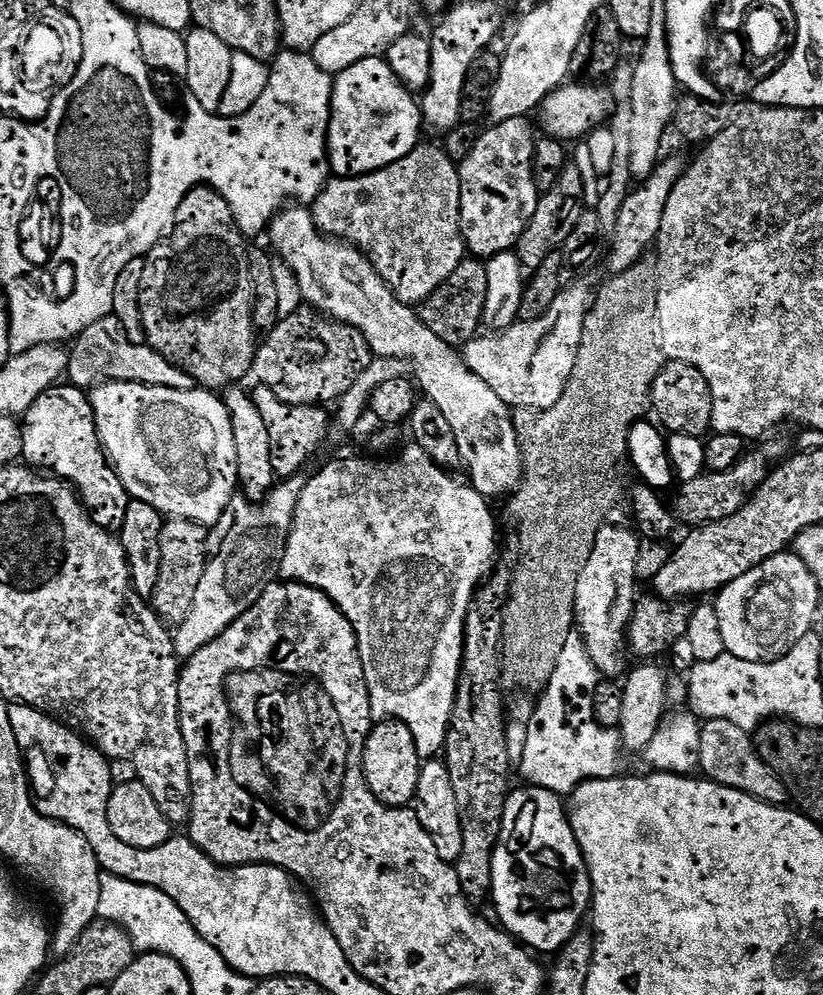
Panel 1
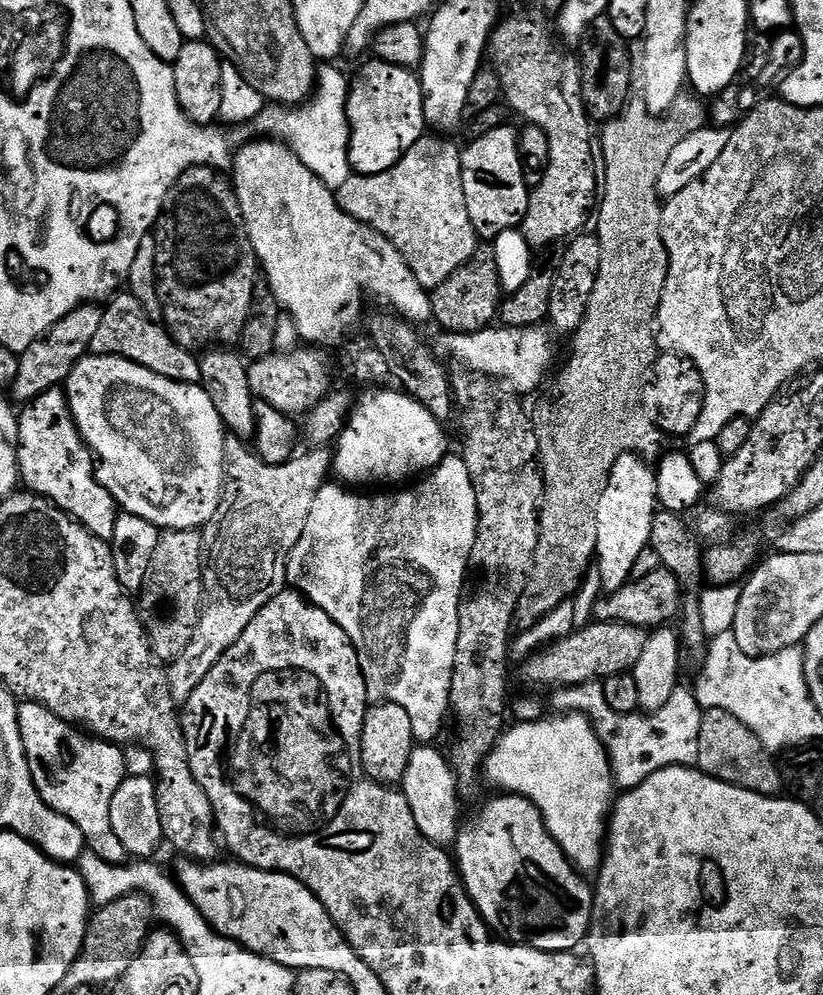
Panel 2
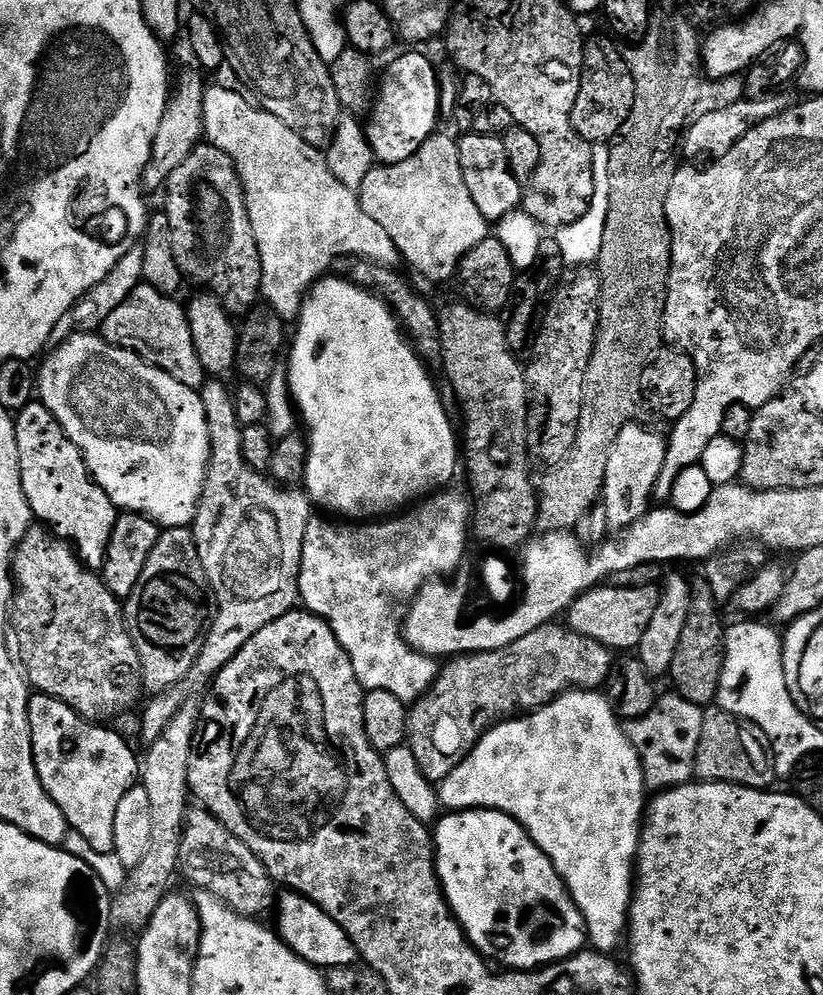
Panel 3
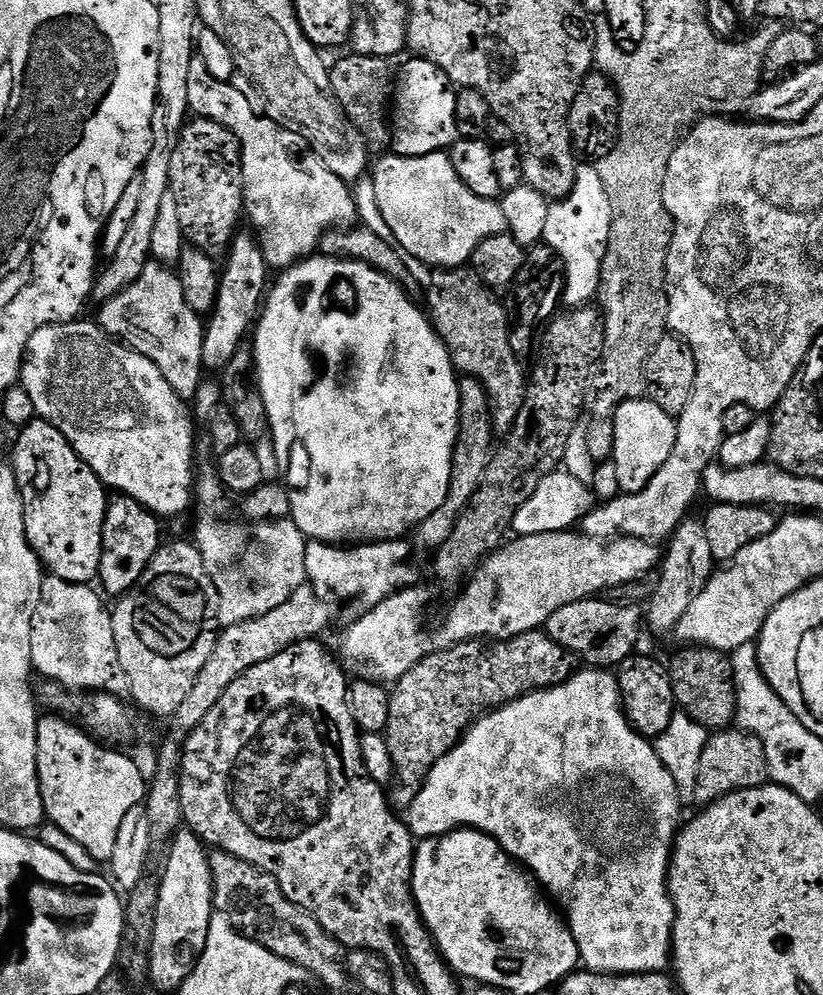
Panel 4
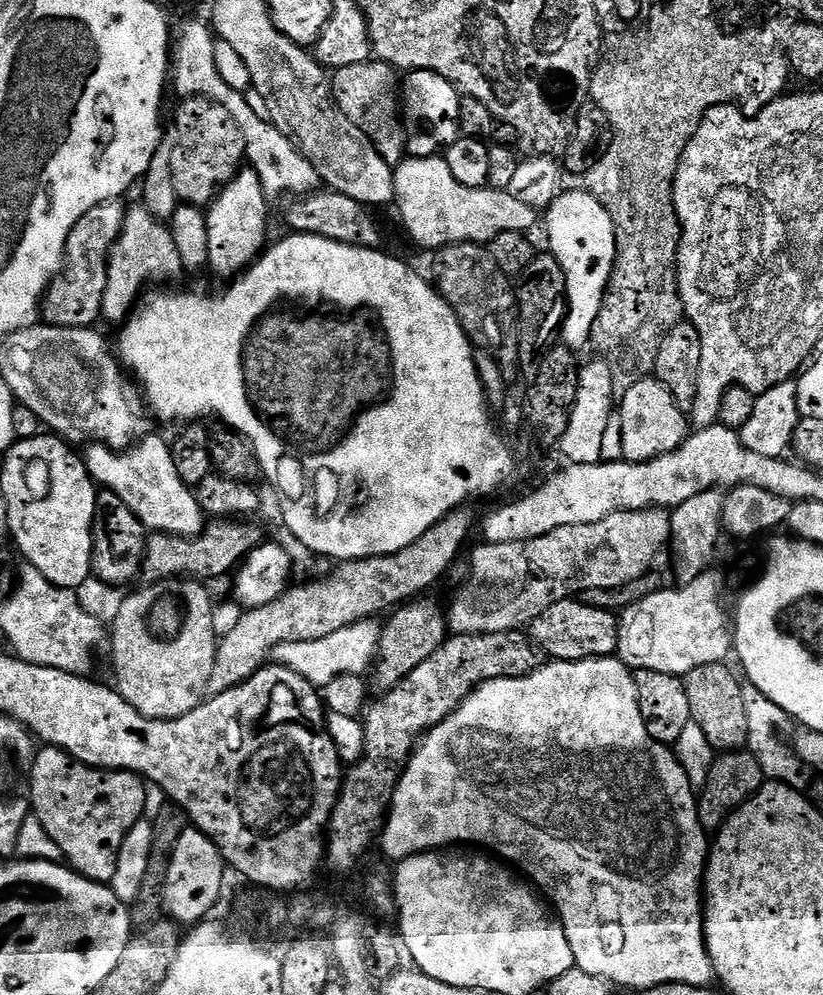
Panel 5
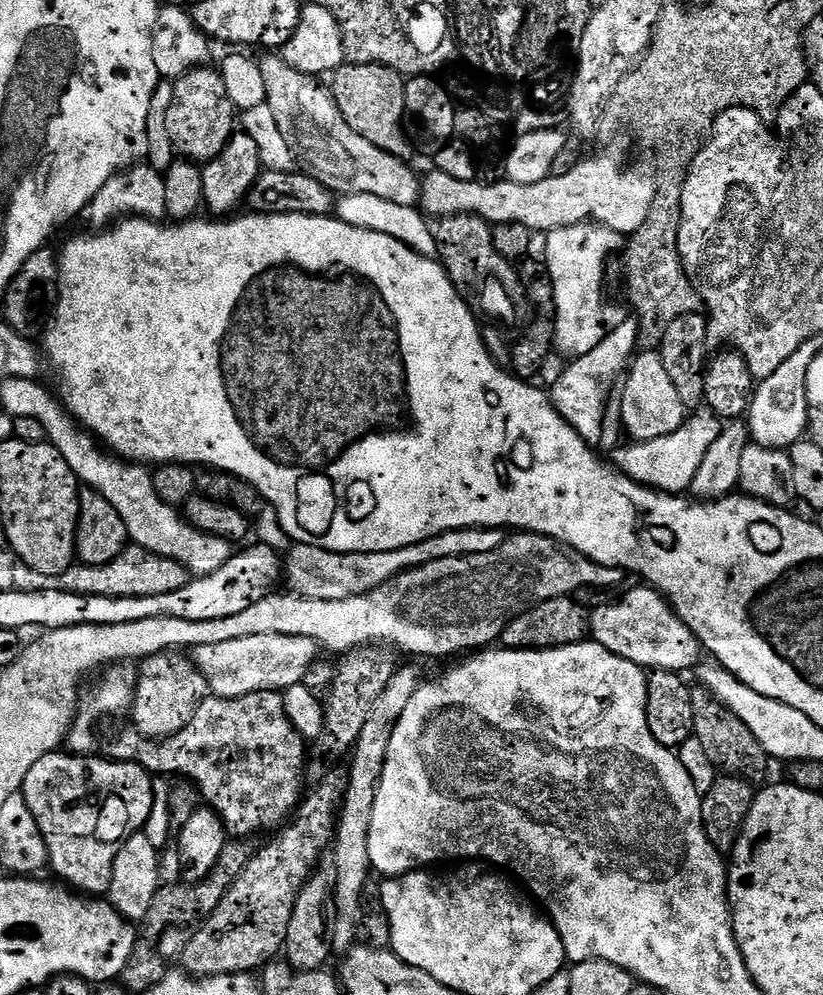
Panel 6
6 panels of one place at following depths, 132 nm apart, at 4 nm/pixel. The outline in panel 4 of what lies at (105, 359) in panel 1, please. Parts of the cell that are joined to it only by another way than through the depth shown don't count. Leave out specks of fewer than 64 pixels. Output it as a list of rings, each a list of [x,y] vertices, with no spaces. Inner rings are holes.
[[[149,262],[138,274],[138,282],[131,284],[126,290],[122,290],[114,298],[107,300],[105,304],[99,305],[100,317],[98,323],[100,329],[121,344],[127,344],[138,354],[150,358],[158,370],[174,386],[174,390],[186,402],[192,402],[196,396],[199,384],[205,379],[206,369],[203,364],[203,342],[205,336],[205,321],[197,312],[190,310],[186,302],[186,294],[182,294],[182,282],[179,275],[171,267],[155,262]]]

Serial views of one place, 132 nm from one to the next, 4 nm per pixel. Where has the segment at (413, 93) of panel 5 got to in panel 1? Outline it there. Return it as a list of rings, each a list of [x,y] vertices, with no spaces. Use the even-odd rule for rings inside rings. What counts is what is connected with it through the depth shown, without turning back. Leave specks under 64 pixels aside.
[[[366,58],[334,77],[328,126],[328,162],[333,177],[364,176],[406,158],[421,143],[420,132],[421,105],[398,82],[387,59]]]

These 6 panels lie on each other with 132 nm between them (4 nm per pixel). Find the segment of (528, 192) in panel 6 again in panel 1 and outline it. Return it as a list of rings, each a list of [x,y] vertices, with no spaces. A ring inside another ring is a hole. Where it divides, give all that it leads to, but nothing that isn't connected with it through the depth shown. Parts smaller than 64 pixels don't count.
[[[427,142],[417,144],[406,158],[364,176],[329,179],[318,198],[310,205],[316,227],[329,238],[343,240],[359,248],[371,260],[376,275],[381,276],[392,293],[409,306],[419,306],[431,292],[438,290],[466,258],[460,229],[460,170],[443,147]]]

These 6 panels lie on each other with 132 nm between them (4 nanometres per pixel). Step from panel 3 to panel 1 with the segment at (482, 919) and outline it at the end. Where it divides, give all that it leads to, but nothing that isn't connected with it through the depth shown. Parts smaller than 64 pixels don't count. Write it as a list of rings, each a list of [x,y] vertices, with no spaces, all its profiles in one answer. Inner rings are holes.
[[[520,786],[517,792],[515,789],[509,795],[502,822],[502,834],[492,855],[490,900],[491,903],[496,903],[495,919],[499,927],[521,945],[537,953],[555,954],[570,937],[581,931],[583,924],[580,923],[583,920],[585,923],[592,903],[592,879],[568,821],[565,801],[557,793],[545,788]]]

